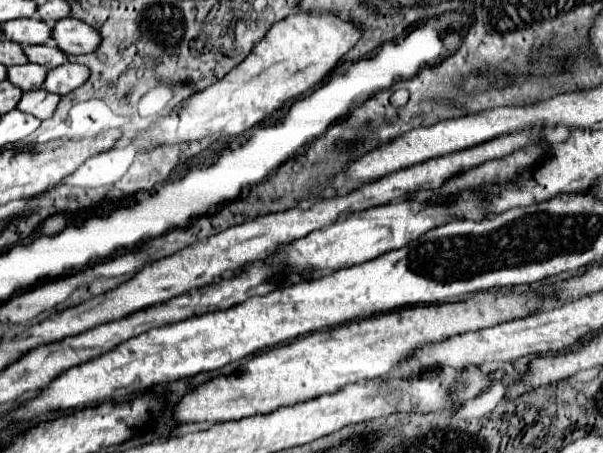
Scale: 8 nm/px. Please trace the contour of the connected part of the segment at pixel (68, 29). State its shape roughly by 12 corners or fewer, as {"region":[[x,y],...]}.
{"region":[[77,18],[53,28],[57,46],[67,54],[99,48],[99,30]]}

